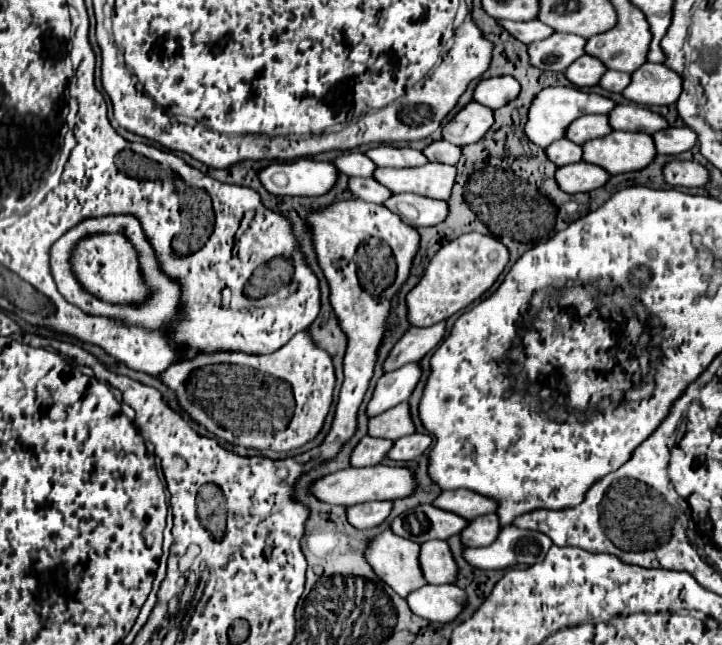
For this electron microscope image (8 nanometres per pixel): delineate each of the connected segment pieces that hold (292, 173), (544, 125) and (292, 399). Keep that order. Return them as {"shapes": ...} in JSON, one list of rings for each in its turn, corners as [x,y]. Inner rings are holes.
{"shapes":[[[[295,159],[287,163],[271,163],[261,169],[257,177],[261,185],[273,195],[317,197],[333,187],[337,169],[323,161]]],[[[567,85],[567,87],[545,87],[541,89],[535,99],[531,101],[529,105],[529,111],[527,111],[527,123],[523,127],[527,139],[531,143],[535,143],[537,147],[545,149],[549,143],[557,141],[557,139],[563,139],[563,133],[565,133],[565,127],[585,115],[585,113],[609,113],[611,107],[615,107],[615,103],[603,95],[597,95],[597,93],[587,93],[587,91],[581,91],[573,85]]],[[[307,331],[297,333],[285,347],[275,351],[275,355],[197,355],[191,361],[173,365],[169,371],[165,371],[165,375],[159,377],[169,389],[175,391],[179,405],[189,413],[189,417],[205,425],[217,439],[261,451],[293,451],[311,441],[319,433],[329,413],[335,385],[331,357],[313,345]]]]}

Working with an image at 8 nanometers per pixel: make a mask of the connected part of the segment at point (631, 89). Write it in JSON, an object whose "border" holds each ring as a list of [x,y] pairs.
{"border":[[[643,63],[631,73],[631,83],[623,89],[629,101],[667,101],[667,103],[641,103],[641,105],[671,105],[681,95],[683,79],[659,63]]]}

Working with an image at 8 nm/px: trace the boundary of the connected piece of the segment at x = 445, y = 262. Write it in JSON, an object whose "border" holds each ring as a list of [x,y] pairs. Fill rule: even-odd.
{"border":[[[467,233],[443,245],[429,261],[421,281],[405,297],[410,325],[428,327],[439,321],[445,321],[453,313],[465,309],[497,281],[507,261],[509,261],[507,247],[489,235]]]}

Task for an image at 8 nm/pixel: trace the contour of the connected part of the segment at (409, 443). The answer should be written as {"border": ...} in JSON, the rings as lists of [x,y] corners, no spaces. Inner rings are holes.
{"border":[[[413,433],[413,435],[401,437],[401,439],[397,439],[393,443],[393,447],[387,453],[387,459],[393,459],[393,461],[413,461],[419,455],[423,455],[429,445],[431,445],[431,437],[429,435]]]}

